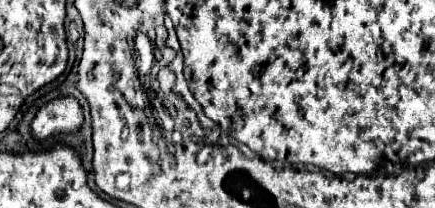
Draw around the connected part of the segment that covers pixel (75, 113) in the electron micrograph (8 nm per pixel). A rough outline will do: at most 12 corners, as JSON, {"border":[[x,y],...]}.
{"border":[[75,97],[45,103],[31,121],[31,139],[83,129]]}

